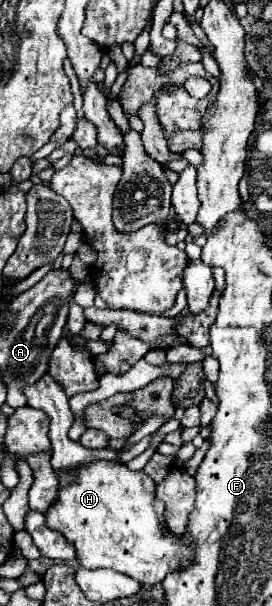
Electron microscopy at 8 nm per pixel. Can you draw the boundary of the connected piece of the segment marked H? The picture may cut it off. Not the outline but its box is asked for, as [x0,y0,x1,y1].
[46,462,194,586]

